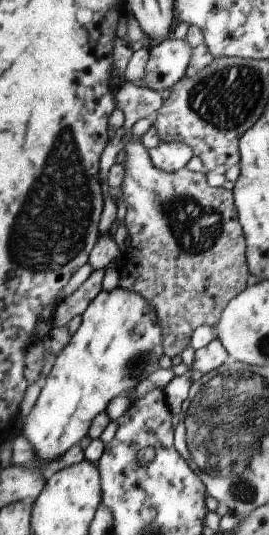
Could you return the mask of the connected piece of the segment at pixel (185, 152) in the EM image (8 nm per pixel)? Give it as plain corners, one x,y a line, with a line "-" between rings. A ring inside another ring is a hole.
161,142
157,147
148,150
152,164
159,171
174,172
185,168
193,157
193,149
181,142

